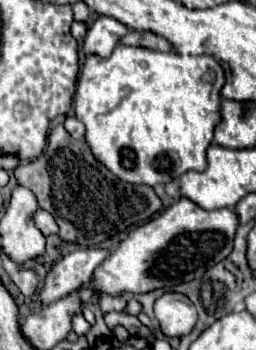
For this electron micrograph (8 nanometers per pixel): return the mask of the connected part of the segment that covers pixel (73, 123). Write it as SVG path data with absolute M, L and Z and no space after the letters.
M67 116L63 124L65 124L67 132L69 132L75 140L85 140L85 126L83 126L75 116Z

